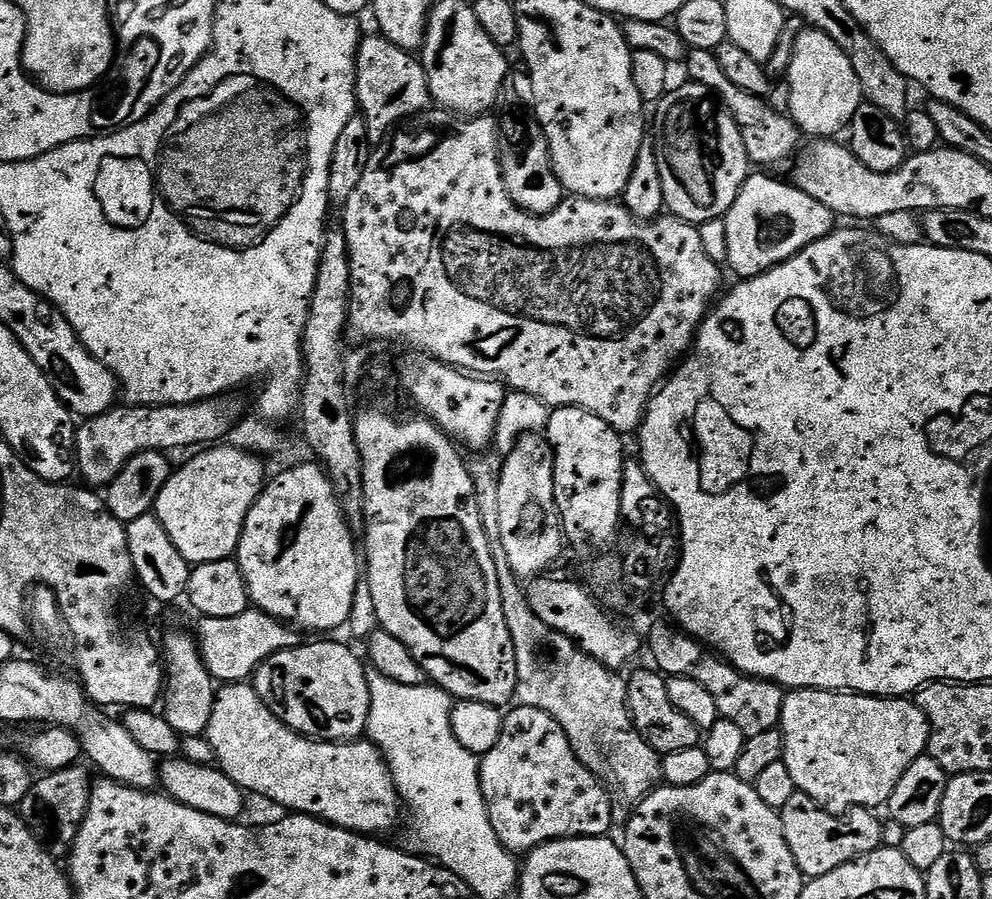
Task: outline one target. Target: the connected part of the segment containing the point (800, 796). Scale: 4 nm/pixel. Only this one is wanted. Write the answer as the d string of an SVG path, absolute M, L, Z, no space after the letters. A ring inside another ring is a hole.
M799 790L778 811L786 846L790 846L790 854L794 854L794 862L805 878L825 876L830 870L881 847L881 821L876 820L875 811L853 808L843 814L827 812Z

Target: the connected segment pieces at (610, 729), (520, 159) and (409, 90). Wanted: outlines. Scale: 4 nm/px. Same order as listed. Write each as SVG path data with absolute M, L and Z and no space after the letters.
M469 459L467 466L468 473L472 475L474 482L474 494L478 502L482 526L486 530L490 555L494 557L494 570L498 574L498 590L502 594L502 614L506 614L506 626L514 642L514 654L518 666L515 703L525 708L537 708L550 714L550 718L554 718L554 722L562 726L578 762L582 762L582 766L586 766L586 770L594 773L600 779L601 784L611 789L615 795L617 792L629 806L635 805L661 783L662 757L653 748L646 746L646 742L637 734L636 727L632 724L628 713L628 699L626 698L628 685L625 677L623 675L620 677L619 671L593 660L567 636L555 632L553 628L546 626L546 622L542 622L542 618L538 618L538 614L534 614L534 610L528 604L525 589L522 587L521 577L514 574L510 566L510 558L506 558L506 549L502 547L502 530L498 526L497 469L491 468L484 460Z
M508 112L498 120L498 140L503 147L500 151L500 170L504 175L504 185L508 191L508 197L515 202L524 212L532 212L535 216L545 216L555 210L566 198L564 187L558 182L558 178L552 169L552 159L548 143L544 137L544 131L540 129L540 123L531 115L524 112Z
M365 35L356 55L356 103L359 115L368 123L369 141L385 139L401 122L429 107L428 79L423 63L382 35Z

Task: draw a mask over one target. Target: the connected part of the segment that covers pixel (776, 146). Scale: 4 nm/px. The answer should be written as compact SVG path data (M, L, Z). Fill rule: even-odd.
M689 51L686 56L687 64L687 79L691 83L706 86L722 105L723 111L730 113L736 125L740 127L746 154L753 165L780 164L783 160L791 161L797 155L802 144L802 133L792 121L792 117L772 110L765 97L752 96L746 90L738 90L738 86L734 86L734 82L730 82L730 78L722 74L715 51Z

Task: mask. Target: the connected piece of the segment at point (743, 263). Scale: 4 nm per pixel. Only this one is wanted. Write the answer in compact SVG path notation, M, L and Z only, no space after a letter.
M749 175L727 216L723 217L728 251L726 264L737 272L737 277L762 274L833 231L834 213L795 183L787 183L772 176Z

